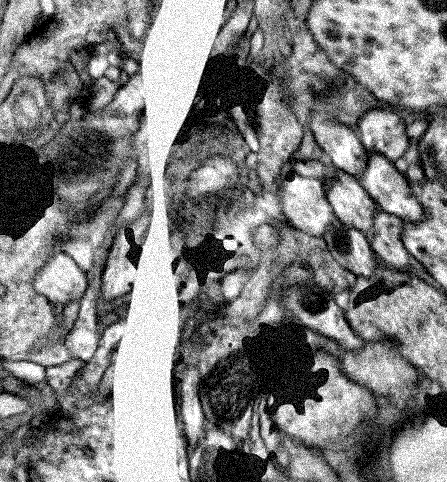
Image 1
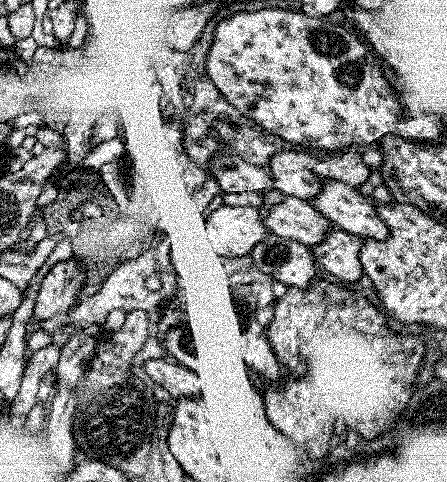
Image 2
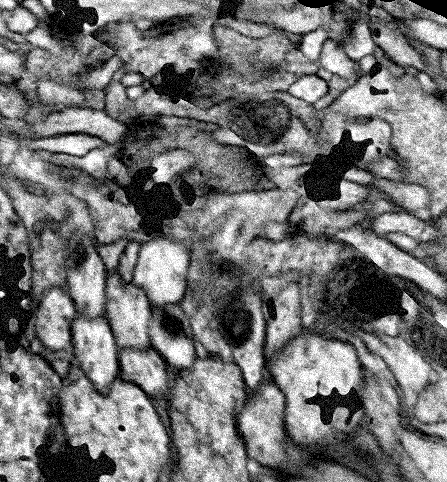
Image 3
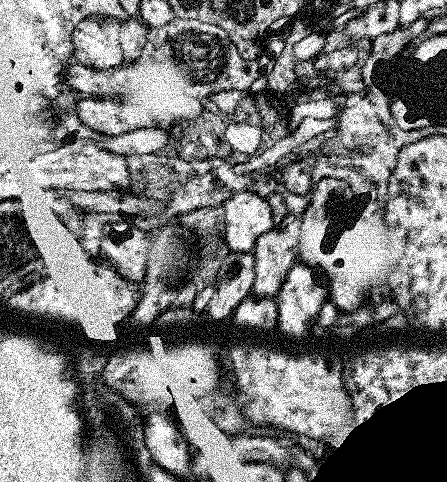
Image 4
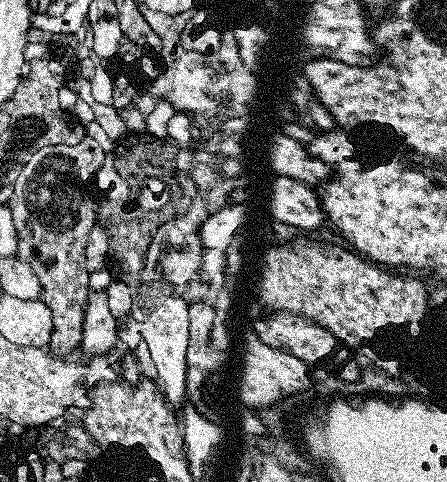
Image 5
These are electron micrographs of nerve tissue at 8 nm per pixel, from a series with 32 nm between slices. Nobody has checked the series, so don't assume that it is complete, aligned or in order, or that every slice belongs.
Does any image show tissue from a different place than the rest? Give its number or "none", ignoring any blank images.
none

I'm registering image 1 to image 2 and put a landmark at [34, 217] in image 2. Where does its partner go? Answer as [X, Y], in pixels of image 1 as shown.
[137, 154]

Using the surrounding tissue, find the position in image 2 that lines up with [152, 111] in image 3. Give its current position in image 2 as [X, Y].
[46, 173]

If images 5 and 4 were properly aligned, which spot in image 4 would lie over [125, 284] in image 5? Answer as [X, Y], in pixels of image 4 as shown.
[166, 143]

